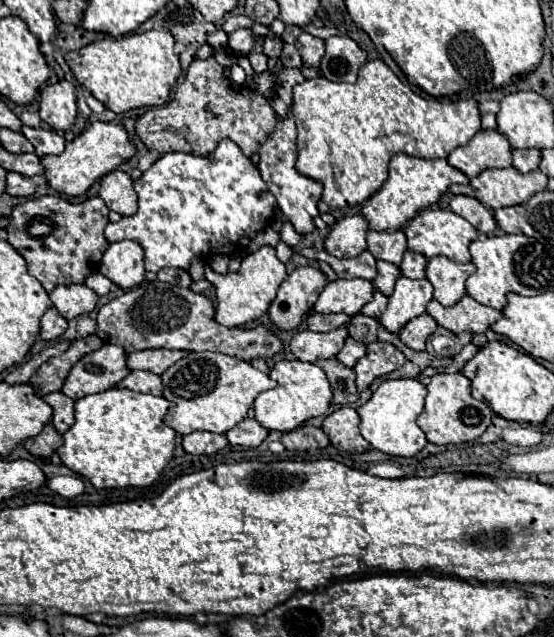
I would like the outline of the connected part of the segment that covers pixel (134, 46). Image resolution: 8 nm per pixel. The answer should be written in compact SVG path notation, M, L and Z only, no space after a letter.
M168 31L130 33L118 39L100 39L88 43L78 51L66 53L76 81L84 85L104 107L114 113L126 113L138 107L164 105L170 99L170 91L182 73L180 61L174 55L174 37Z

